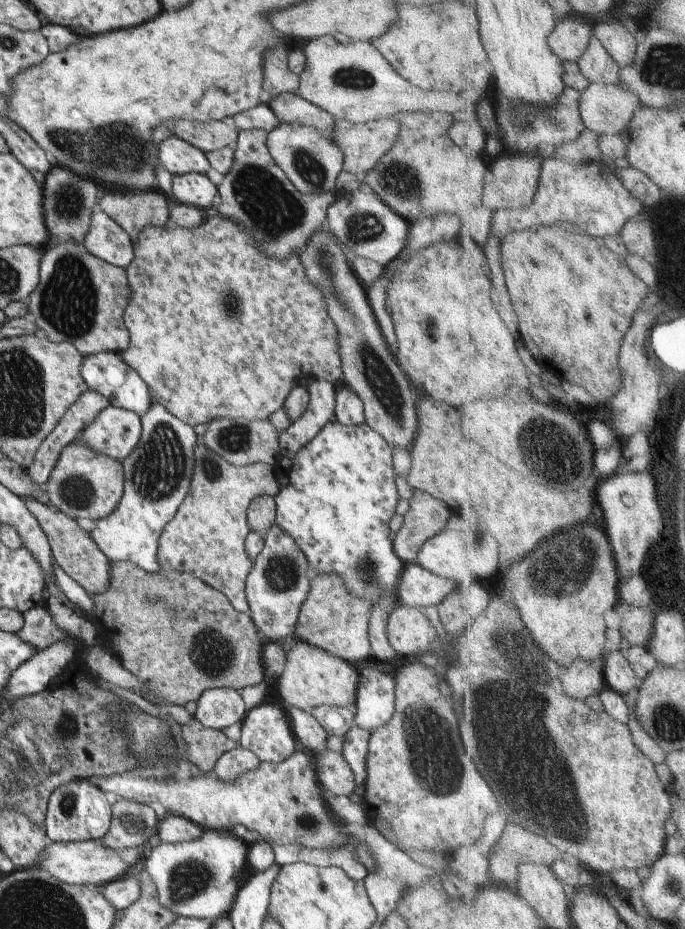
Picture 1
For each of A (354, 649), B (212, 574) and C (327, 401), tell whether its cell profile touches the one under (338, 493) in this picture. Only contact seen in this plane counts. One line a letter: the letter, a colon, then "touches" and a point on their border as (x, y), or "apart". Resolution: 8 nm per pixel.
A: touches (344, 586)
B: touches (275, 480)
C: touches (306, 441)

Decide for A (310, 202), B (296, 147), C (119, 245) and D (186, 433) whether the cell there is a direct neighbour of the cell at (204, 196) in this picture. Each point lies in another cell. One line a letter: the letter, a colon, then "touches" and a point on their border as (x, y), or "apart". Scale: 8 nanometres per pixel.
A: touches (216, 197)
B: apart
C: apart
D: apart

